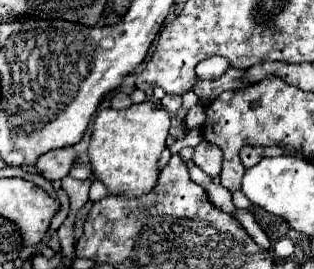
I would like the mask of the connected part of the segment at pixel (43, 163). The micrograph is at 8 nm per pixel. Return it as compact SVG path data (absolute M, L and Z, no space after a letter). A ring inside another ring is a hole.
M59 148L59 150L47 152L47 154L43 154L43 158L39 158L37 170L45 180L53 182L53 180L65 178L75 162L77 162L77 152L73 148Z

